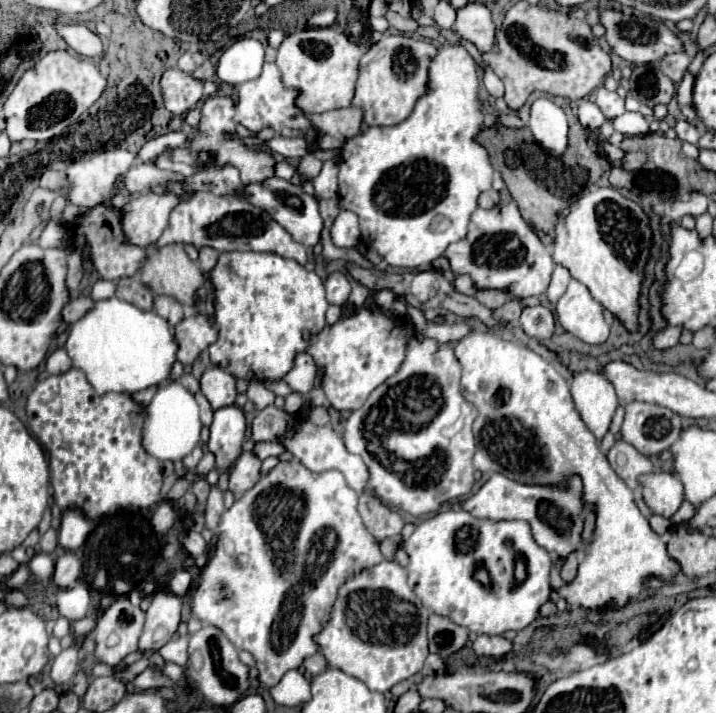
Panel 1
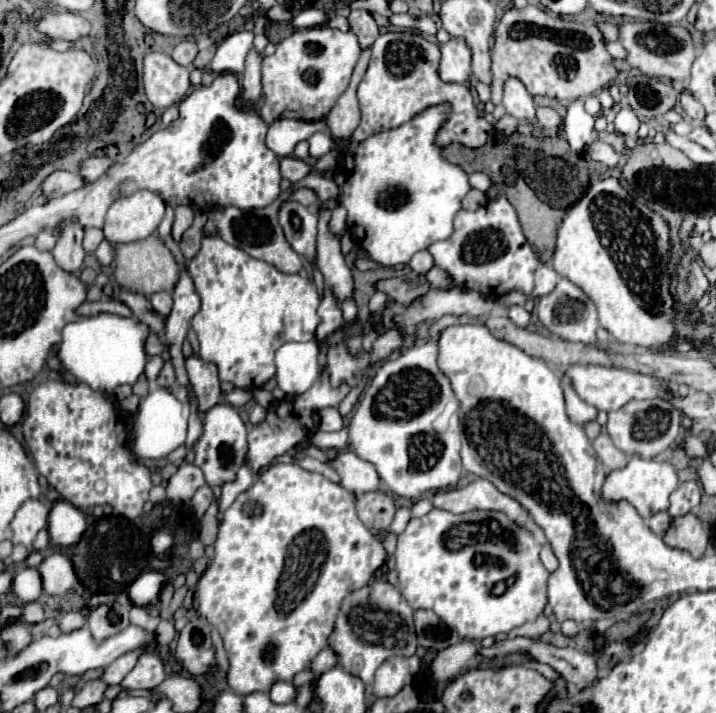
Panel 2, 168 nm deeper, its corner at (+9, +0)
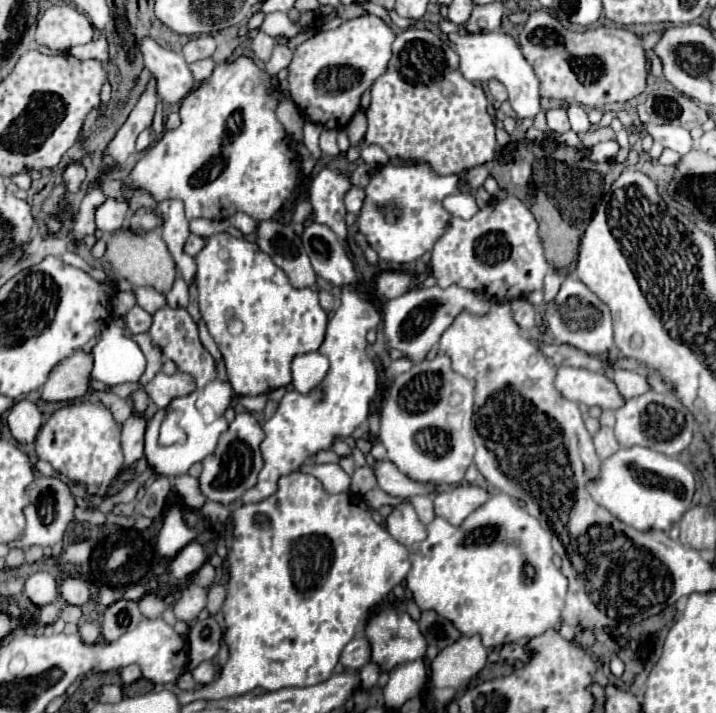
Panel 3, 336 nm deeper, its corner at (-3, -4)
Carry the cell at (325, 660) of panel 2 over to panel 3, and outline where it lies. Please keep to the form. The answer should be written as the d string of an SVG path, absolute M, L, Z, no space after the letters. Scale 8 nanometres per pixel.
M356 636L340 654L340 662L348 670L360 670L370 660L370 642L364 636Z

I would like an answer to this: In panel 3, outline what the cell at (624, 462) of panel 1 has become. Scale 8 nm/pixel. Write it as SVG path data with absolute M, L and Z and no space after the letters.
M600 426L600 430L592 436L594 440L594 448L596 448L596 454L600 458L608 458L610 454L614 454L614 450L620 448L618 440L614 438L614 430L608 428L608 426Z

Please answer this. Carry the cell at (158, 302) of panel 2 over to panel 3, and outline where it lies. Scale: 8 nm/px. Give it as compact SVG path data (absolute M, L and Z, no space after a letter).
M178 276L174 280L174 286L166 294L166 300L168 300L170 308L186 308L188 306L188 284L184 282L182 276Z

